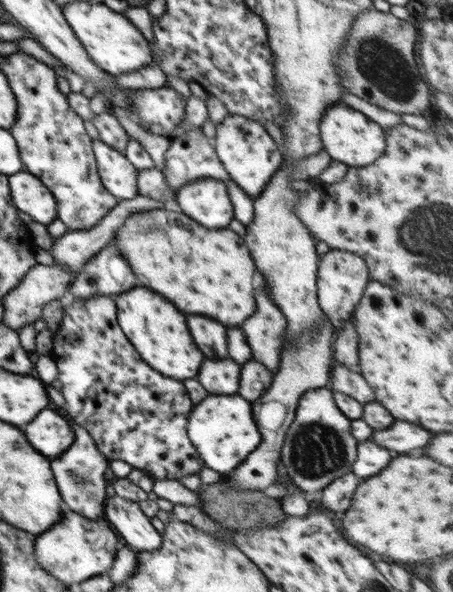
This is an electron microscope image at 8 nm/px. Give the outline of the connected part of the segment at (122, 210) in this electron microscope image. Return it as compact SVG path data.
M136 195L133 199L119 200L118 204L95 227L79 231L68 231L64 236L55 239L54 246L52 247L54 261L62 265L62 267L66 267L68 271L73 271L75 275L78 274L94 255L97 255L105 246L111 243L114 231L117 231L117 228L128 215L157 208L171 208L171 203L157 201L152 197L141 195Z

